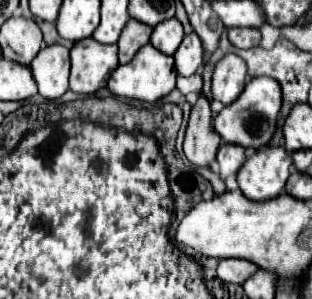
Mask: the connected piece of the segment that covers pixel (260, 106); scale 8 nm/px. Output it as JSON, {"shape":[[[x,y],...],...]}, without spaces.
{"shape":[[[252,78],[242,90],[240,98],[230,102],[230,106],[224,106],[222,112],[216,116],[214,130],[228,144],[240,144],[244,148],[260,150],[268,146],[276,130],[276,118],[280,112],[280,104],[282,104],[282,92],[280,92],[278,82],[274,82],[274,78]]]}

